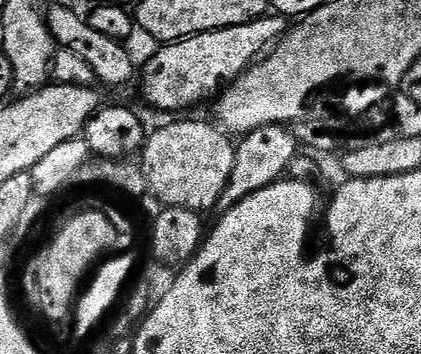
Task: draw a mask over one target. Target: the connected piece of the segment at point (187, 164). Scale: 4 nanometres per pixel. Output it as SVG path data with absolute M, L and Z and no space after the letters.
M178 118L175 124L166 124L163 128L158 128L149 133L146 138L145 144L142 145L140 149L140 157L142 156L142 160L140 159L140 167L142 169L142 173L146 175L146 186L147 189L152 193L154 192L154 196L159 200L159 205L168 207L168 208L183 208L184 210L192 210L193 212L199 214L206 214L206 211L209 208L212 210L218 208L218 199L220 198L220 194L224 194L224 186L228 186L228 174L232 174L232 162L234 161L234 149L236 147L235 141L231 139L229 135L221 127L215 126L213 123L205 124L202 120L182 120L186 118Z

